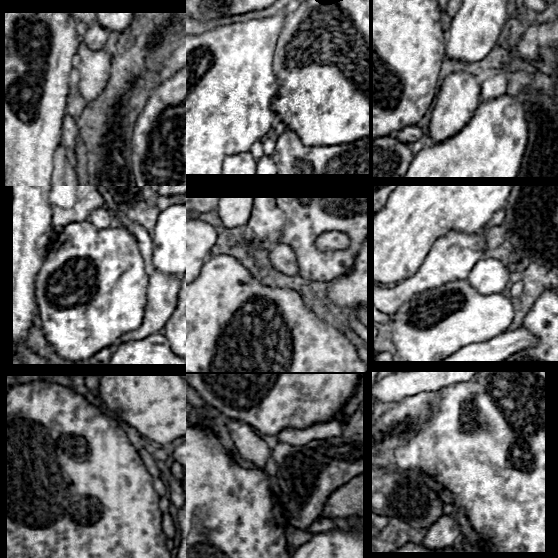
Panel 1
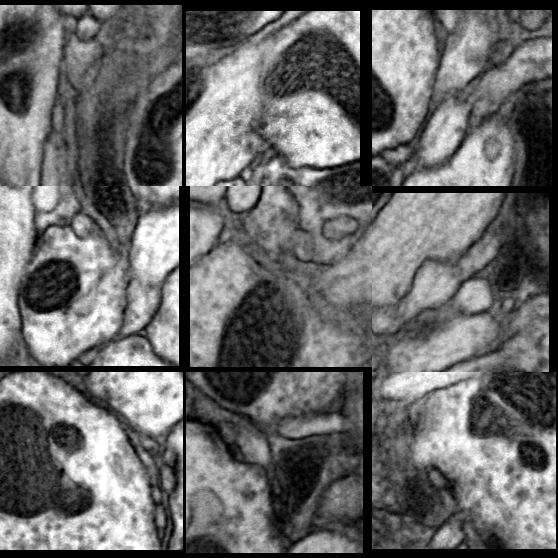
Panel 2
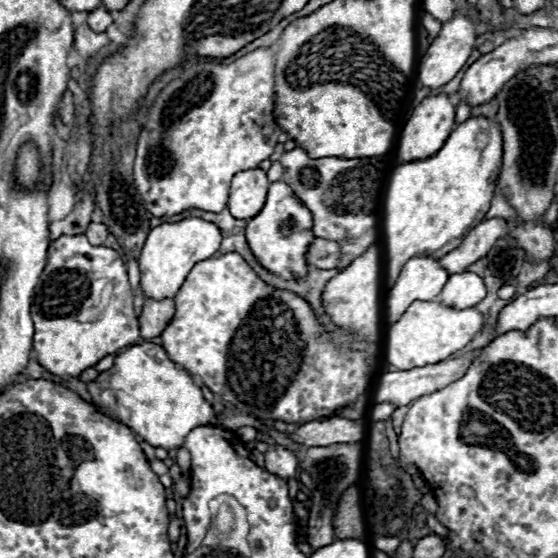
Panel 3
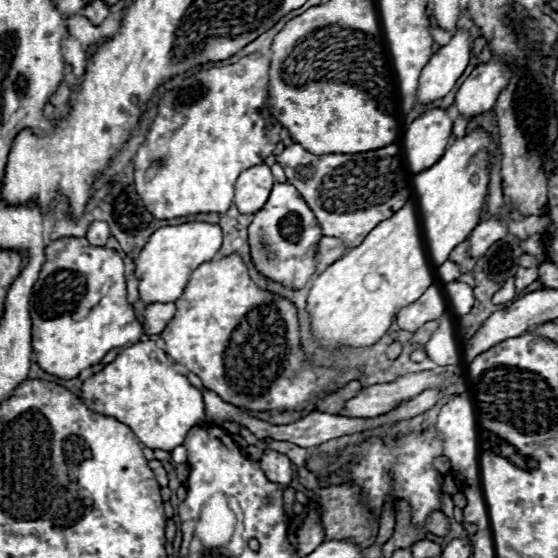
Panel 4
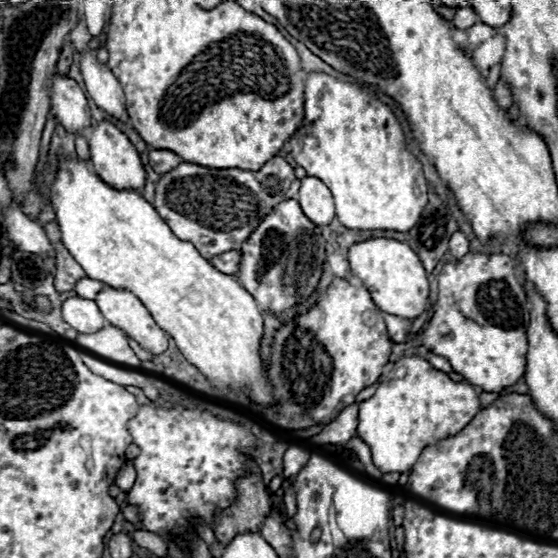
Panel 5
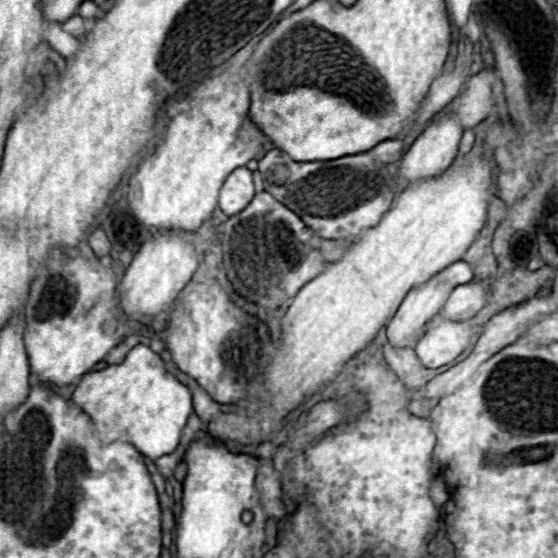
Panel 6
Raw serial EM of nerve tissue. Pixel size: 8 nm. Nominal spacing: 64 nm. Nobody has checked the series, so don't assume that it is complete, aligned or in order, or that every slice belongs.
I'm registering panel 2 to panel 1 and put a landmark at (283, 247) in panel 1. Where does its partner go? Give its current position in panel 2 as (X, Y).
(292, 230)

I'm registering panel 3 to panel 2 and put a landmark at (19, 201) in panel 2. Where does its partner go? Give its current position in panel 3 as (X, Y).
(32, 208)

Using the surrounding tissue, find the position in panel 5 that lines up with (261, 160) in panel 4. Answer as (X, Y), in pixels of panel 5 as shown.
(306, 171)

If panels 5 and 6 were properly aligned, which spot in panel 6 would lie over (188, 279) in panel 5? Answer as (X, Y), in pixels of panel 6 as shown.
(364, 265)

